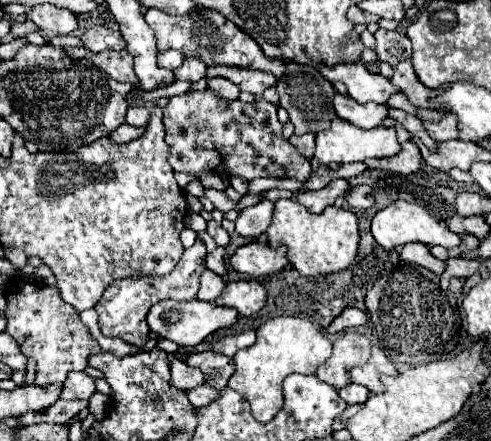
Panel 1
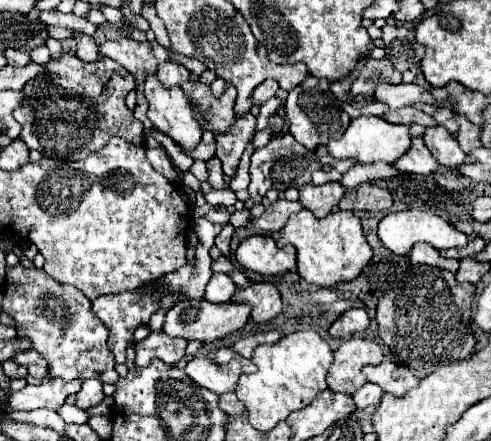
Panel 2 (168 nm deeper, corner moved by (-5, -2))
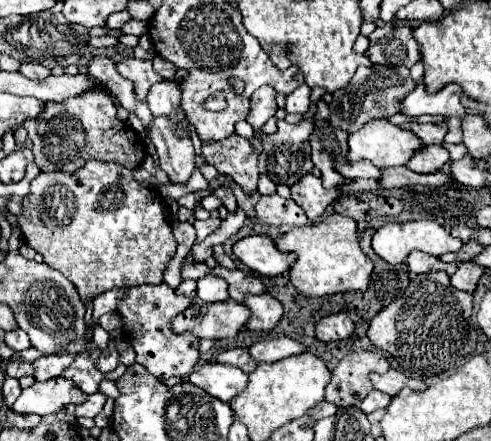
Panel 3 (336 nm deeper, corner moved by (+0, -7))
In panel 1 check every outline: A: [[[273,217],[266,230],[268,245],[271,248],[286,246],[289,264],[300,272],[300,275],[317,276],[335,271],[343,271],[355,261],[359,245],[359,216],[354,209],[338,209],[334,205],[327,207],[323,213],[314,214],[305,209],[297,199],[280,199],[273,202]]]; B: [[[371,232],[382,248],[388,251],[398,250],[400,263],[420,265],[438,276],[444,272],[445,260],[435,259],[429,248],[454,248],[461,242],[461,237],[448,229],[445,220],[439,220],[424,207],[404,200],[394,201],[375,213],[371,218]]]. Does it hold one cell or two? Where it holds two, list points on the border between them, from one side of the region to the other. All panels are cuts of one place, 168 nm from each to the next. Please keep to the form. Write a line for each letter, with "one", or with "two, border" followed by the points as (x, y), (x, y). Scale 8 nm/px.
A: one
B: two, border (428, 248), (422, 242), (413, 241), (406, 242), (397, 249)

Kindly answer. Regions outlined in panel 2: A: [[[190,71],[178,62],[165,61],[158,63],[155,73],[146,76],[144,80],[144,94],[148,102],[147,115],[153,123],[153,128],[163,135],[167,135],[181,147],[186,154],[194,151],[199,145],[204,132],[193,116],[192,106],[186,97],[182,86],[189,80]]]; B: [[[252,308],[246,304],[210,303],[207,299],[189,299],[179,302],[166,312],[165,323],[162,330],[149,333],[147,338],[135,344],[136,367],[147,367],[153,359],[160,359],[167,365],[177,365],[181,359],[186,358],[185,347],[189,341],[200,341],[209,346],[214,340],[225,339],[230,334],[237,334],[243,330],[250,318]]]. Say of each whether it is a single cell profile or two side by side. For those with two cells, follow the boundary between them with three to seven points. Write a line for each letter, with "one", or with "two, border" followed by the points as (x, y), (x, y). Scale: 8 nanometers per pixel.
A: two, border (155, 72), (158, 80), (165, 87), (181, 87)
B: two, border (161, 330), (170, 336), (182, 337), (188, 341)

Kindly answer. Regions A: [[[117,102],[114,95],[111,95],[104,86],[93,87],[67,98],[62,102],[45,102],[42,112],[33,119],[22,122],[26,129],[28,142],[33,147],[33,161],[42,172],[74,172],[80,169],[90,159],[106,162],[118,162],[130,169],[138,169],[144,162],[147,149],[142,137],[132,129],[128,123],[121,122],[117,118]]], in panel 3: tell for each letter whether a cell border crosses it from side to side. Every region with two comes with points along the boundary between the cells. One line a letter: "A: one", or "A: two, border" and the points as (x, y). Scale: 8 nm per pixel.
A: one

